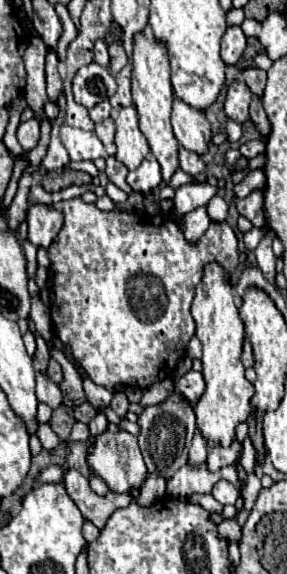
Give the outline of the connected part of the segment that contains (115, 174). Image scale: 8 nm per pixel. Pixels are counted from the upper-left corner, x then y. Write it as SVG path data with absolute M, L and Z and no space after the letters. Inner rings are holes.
M109 156L109 158L107 158L107 168L105 168L105 176L107 176L107 180L109 180L109 182L113 182L117 188L125 190L125 192L131 192L129 184L125 182L127 172L129 172L129 170L127 170L121 162L117 162L113 156Z

